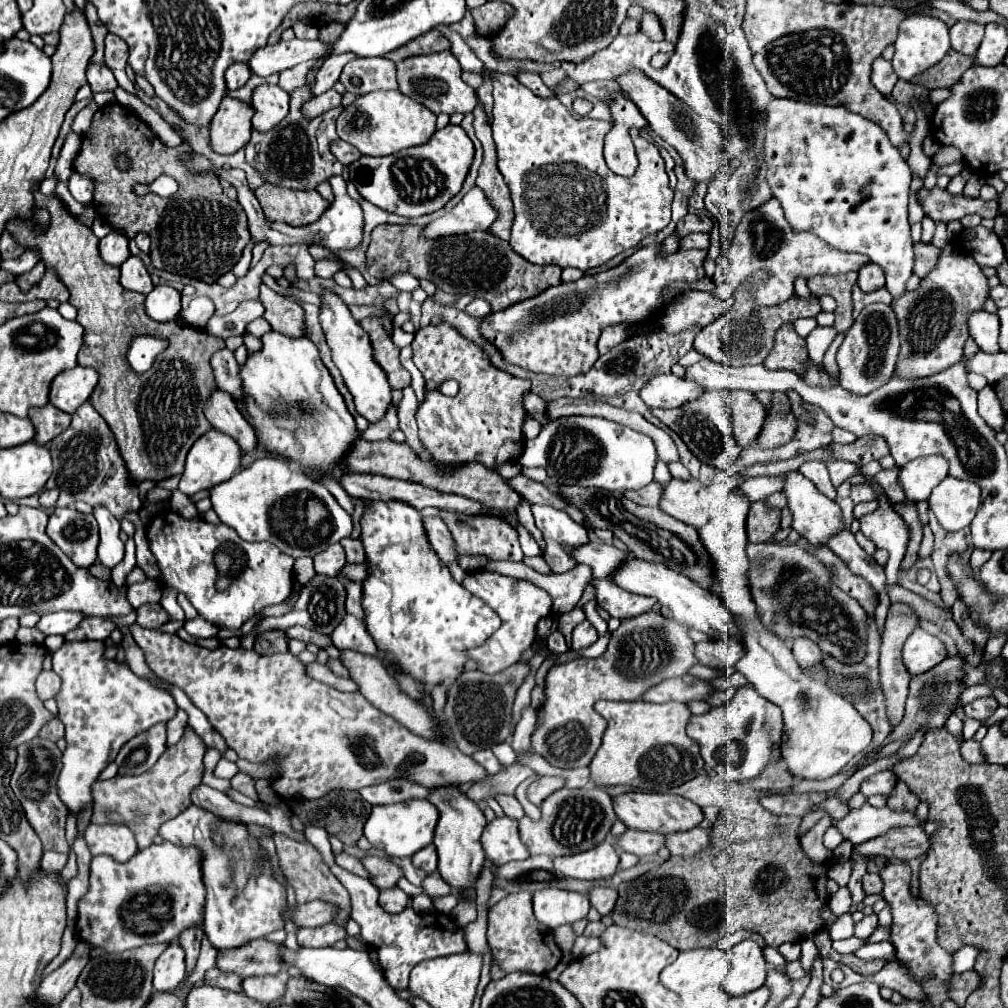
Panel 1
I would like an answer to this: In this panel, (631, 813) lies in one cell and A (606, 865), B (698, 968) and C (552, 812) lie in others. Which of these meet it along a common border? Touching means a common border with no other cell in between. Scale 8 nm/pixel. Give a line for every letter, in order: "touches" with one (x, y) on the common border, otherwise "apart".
A: apart
B: apart
C: touches (614, 809)

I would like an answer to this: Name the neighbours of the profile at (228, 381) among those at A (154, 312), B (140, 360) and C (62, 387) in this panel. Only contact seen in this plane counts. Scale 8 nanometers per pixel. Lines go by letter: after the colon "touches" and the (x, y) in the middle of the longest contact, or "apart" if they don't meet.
A: apart
B: apart
C: apart

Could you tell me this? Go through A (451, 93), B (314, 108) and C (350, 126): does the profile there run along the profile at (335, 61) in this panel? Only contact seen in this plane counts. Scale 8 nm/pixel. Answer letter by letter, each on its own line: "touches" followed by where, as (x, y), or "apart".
A: apart
B: touches (323, 92)
C: apart

